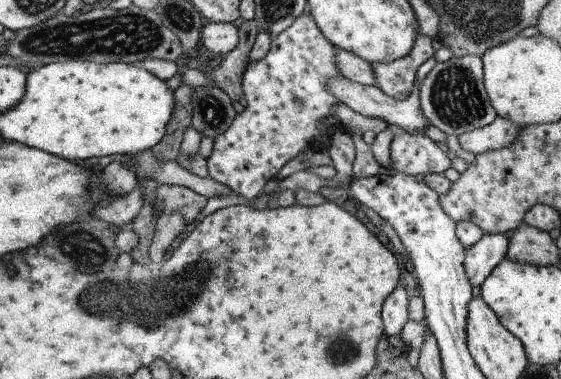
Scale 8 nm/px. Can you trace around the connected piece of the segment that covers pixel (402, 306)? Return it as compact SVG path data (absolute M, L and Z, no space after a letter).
M396 287L389 294L382 307L382 320L387 335L398 338L402 327L409 321L408 294L405 288Z

